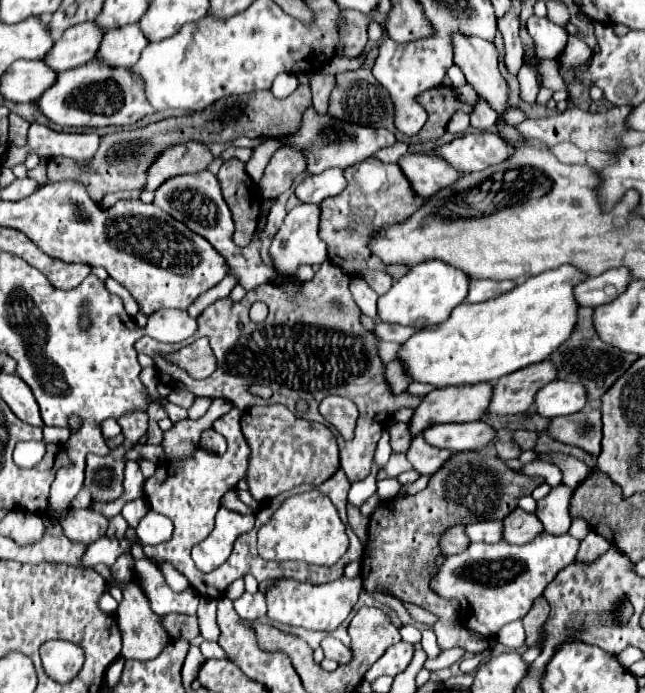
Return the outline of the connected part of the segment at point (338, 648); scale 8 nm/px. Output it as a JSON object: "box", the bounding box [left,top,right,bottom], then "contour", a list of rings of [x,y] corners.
{"box":[322,645,352,663],"contour":[[[322,645],[322,651],[324,651],[326,659],[334,659],[338,663],[348,663],[350,655],[352,655],[350,649],[344,645]]]}

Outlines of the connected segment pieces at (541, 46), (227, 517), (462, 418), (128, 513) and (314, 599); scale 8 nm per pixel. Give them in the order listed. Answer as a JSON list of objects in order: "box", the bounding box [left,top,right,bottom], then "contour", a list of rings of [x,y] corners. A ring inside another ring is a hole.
[{"box":[526,15,568,59],"contour":[[[532,15],[526,23],[528,33],[534,41],[534,51],[536,57],[548,57],[548,59],[556,59],[560,55],[560,49],[564,49],[568,33],[564,29],[560,29],[558,25],[554,25],[548,19],[540,19],[536,15]]]},{"box":[191,507,254,573],"contour":[[[220,507],[216,515],[216,527],[210,535],[191,551],[196,567],[208,573],[222,565],[230,556],[238,535],[248,533],[254,527],[254,515],[240,515],[236,511]]]},{"box":[408,385,492,437],"contour":[[[464,385],[460,389],[434,389],[428,395],[424,395],[424,399],[420,401],[420,405],[414,409],[414,415],[408,423],[410,435],[416,437],[420,435],[424,429],[438,425],[438,423],[466,423],[466,421],[476,421],[482,419],[488,401],[492,395],[492,385]]]},{"box":[122,497,150,527],"contour":[[[140,497],[140,499],[128,501],[128,503],[124,505],[124,509],[122,509],[122,515],[124,515],[124,519],[128,521],[130,527],[136,527],[138,521],[148,513],[148,509],[150,509],[150,505]]]},{"box":[266,577,362,633],"contour":[[[280,577],[266,591],[266,603],[268,603],[266,615],[272,621],[278,621],[278,623],[284,623],[290,627],[304,627],[304,629],[312,629],[312,631],[332,633],[356,605],[360,589],[362,589],[360,579],[340,577],[340,579],[324,583],[324,585],[310,585],[310,583],[300,583],[300,581]]]}]

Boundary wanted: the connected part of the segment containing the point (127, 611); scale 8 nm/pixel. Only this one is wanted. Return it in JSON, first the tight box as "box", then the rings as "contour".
{"box":[116,581,170,661],"contour":[[[136,581],[128,583],[122,589],[122,593],[124,593],[124,599],[116,611],[116,621],[120,627],[120,635],[122,635],[122,657],[138,659],[138,661],[148,661],[148,659],[158,657],[160,649],[164,649],[164,645],[168,645],[168,641],[170,641],[168,633],[164,633],[164,629],[160,629],[160,617],[156,613],[152,613],[150,603]]]}

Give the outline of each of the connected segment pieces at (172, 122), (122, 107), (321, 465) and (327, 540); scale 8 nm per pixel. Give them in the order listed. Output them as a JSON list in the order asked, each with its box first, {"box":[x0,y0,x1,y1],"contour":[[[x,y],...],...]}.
[{"box":[48,73,312,203],"contour":[[[298,73],[298,89],[286,99],[276,99],[268,89],[252,91],[246,95],[228,95],[202,111],[192,111],[184,117],[168,117],[156,123],[150,123],[142,129],[124,129],[112,135],[100,137],[100,149],[92,157],[92,165],[96,169],[94,175],[82,173],[74,161],[66,157],[58,157],[48,161],[48,179],[50,181],[80,181],[92,201],[100,203],[106,193],[112,191],[134,191],[144,189],[146,173],[160,153],[170,149],[172,145],[182,145],[186,141],[202,141],[202,143],[230,143],[238,137],[282,137],[288,129],[296,129],[296,121],[300,121],[300,113],[312,103],[310,97],[310,73]]]},{"box":[36,61,154,127],"contour":[[[98,61],[62,71],[54,85],[42,93],[36,105],[50,121],[64,127],[126,127],[140,121],[148,113],[154,113],[144,97],[144,91],[140,89],[140,79],[132,77],[128,69],[104,67]]]},{"box":[240,405,340,503],"contour":[[[286,405],[252,407],[242,413],[240,425],[250,447],[246,483],[250,495],[258,503],[272,499],[300,483],[318,487],[340,469],[338,445],[332,431],[322,423],[296,417]]]},{"box":[258,489,348,565],"contour":[[[318,489],[288,497],[280,509],[270,517],[266,525],[258,529],[258,553],[266,561],[298,559],[314,565],[332,565],[348,549],[348,537],[344,531],[336,507]]]}]

